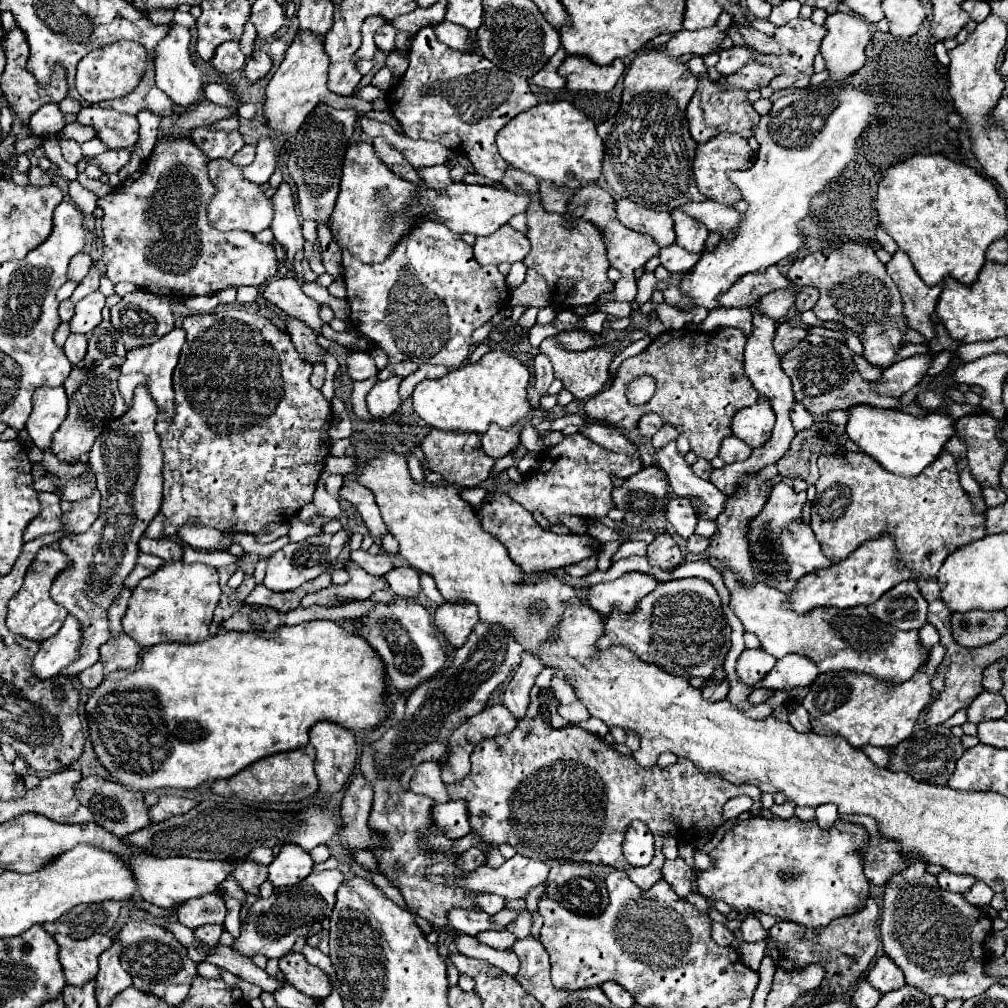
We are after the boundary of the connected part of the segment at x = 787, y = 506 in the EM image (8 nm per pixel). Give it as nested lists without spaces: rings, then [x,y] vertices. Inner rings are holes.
[[[784,482],[776,484],[772,490],[772,500],[750,524],[750,544],[756,544],[756,536],[760,536],[760,528],[764,524],[770,524],[772,536],[778,536],[786,524],[800,518],[804,504],[806,492],[794,492],[794,488]]]

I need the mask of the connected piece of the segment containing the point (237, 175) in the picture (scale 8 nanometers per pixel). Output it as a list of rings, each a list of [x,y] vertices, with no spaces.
[[[212,160],[208,164],[208,178],[216,186],[216,194],[208,204],[208,220],[218,230],[246,230],[260,232],[272,222],[272,204],[264,196],[262,186],[242,178],[242,168],[236,168],[230,160]]]

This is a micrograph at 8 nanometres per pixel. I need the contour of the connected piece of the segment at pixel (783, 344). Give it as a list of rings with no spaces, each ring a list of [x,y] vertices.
[[[788,322],[778,324],[776,336],[774,336],[774,348],[776,348],[776,354],[782,358],[784,352],[790,352],[790,350],[792,350],[800,340],[804,340],[806,336],[808,336],[808,330],[794,328],[794,326],[790,326]]]

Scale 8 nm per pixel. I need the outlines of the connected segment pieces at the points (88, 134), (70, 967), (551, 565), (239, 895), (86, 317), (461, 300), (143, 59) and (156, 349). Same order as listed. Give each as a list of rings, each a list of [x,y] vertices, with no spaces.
[[[74,122],[74,124],[66,124],[66,126],[64,126],[64,134],[66,134],[68,138],[74,138],[78,144],[82,144],[82,142],[88,142],[88,140],[96,138],[96,128]]]
[[[64,934],[54,936],[60,946],[60,964],[66,974],[66,982],[72,986],[84,986],[98,974],[100,954],[112,946],[112,938],[96,934],[86,940],[72,940]]]
[[[496,494],[492,500],[486,500],[480,508],[476,508],[482,528],[496,536],[510,552],[510,558],[524,570],[524,572],[550,572],[570,564],[578,564],[588,556],[598,556],[600,542],[588,534],[554,534],[550,530],[540,528],[532,514],[524,510],[518,502],[514,502],[508,494]]]
[[[224,880],[220,884],[220,892],[224,896],[230,896],[230,898],[236,898],[240,904],[246,904],[246,892],[236,884],[236,880]]]
[[[92,292],[86,298],[82,298],[74,306],[74,316],[70,320],[70,330],[80,332],[80,334],[90,334],[100,322],[100,310],[104,308],[104,294],[102,292]]]
[[[424,220],[412,228],[412,232],[400,240],[382,264],[360,264],[360,260],[356,260],[350,252],[342,252],[342,256],[346,298],[352,308],[350,320],[362,336],[386,352],[388,362],[392,364],[416,360],[416,364],[442,364],[448,370],[460,368],[472,350],[472,332],[508,304],[510,288],[498,266],[478,264],[472,256],[472,248],[458,234],[434,220]]]
[[[122,40],[122,42],[108,44],[100,50],[86,54],[78,62],[76,90],[90,104],[98,104],[98,102],[112,100],[112,98],[122,98],[138,86],[144,75],[147,60],[146,50],[140,48],[140,44],[136,44],[136,42],[124,42]]]
[[[174,328],[168,336],[164,336],[164,340],[158,340],[156,344],[148,346],[148,348],[138,348],[128,352],[126,362],[120,368],[120,378],[118,378],[118,388],[120,394],[124,396],[126,406],[132,406],[132,396],[134,396],[134,388],[136,386],[146,386],[150,390],[150,396],[154,398],[156,406],[164,412],[164,418],[170,420],[174,414],[174,390],[172,390],[172,372],[178,364],[178,356],[180,356],[180,348],[186,340],[186,332],[182,328]]]

